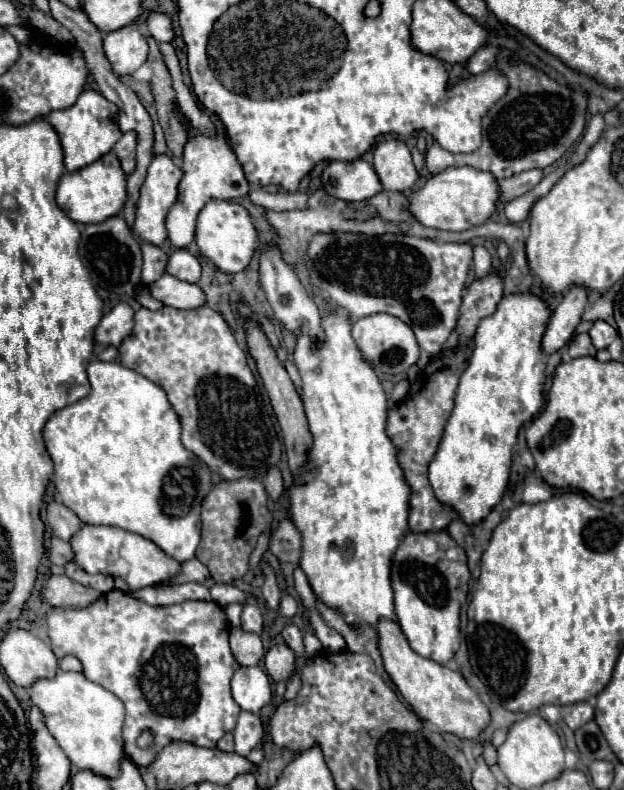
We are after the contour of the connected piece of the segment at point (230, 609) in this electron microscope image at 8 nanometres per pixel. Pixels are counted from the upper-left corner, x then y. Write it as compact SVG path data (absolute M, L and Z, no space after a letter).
M239 603L230 604L225 607L227 620L232 627L240 626L240 617L242 613L242 605Z

